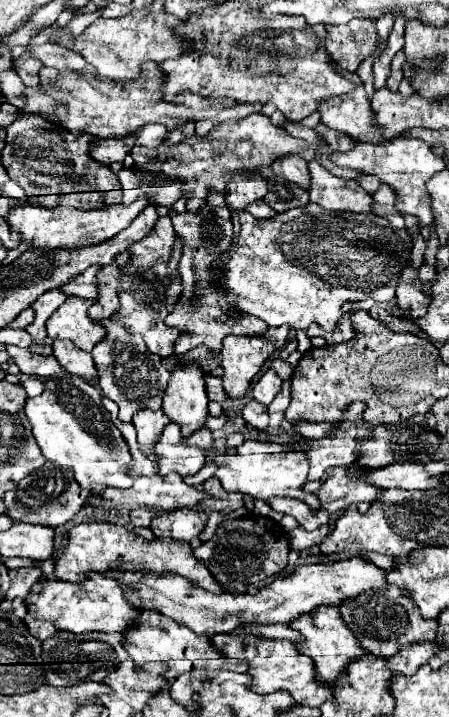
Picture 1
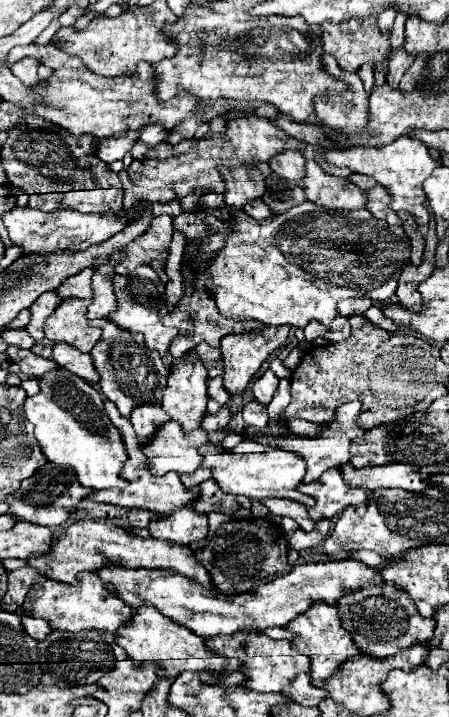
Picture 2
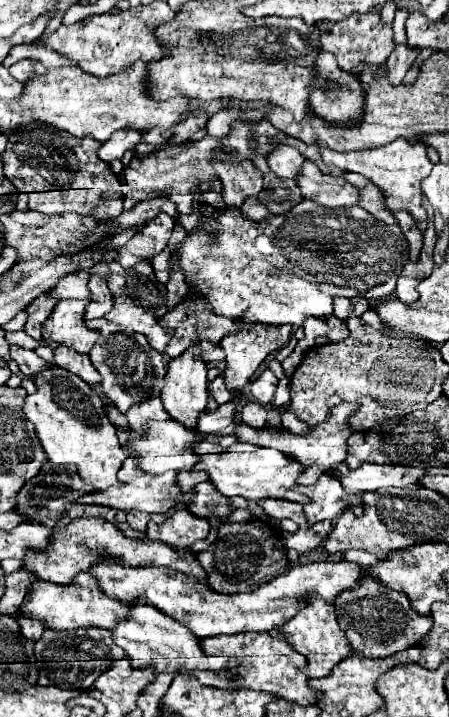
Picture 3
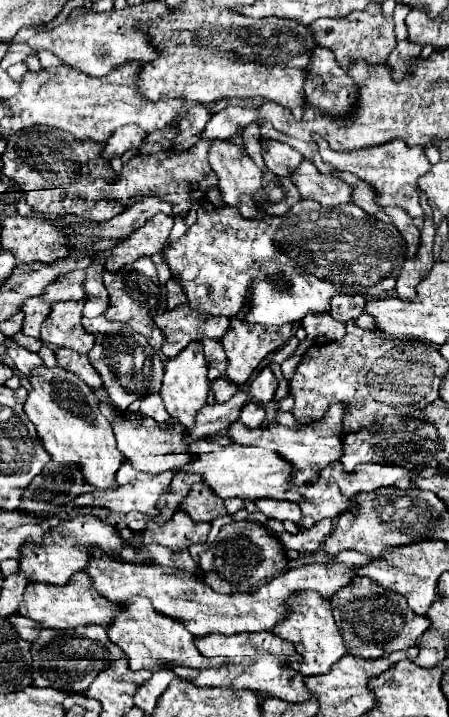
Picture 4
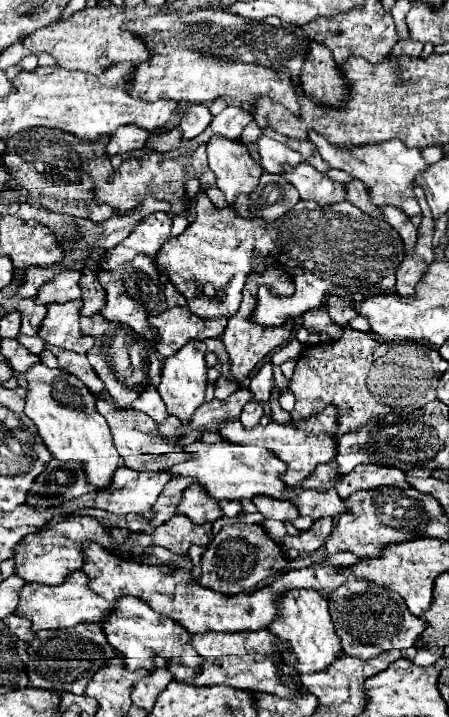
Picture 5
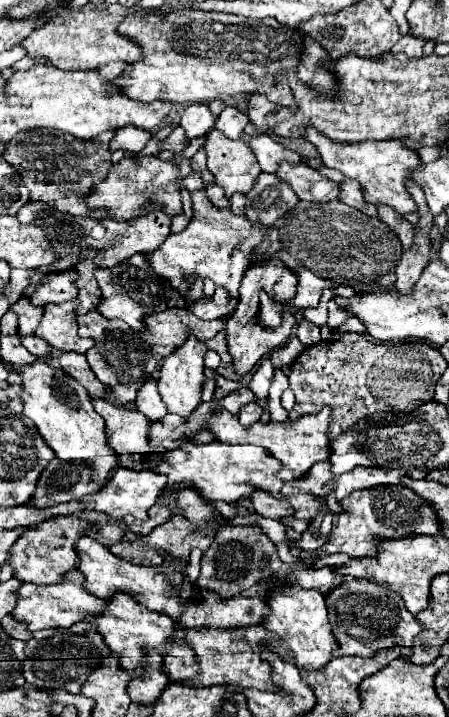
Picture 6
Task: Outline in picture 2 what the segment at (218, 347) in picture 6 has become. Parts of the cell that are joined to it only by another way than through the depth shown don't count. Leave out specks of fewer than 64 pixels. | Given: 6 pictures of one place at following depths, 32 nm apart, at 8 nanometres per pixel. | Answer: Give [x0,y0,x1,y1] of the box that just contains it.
[196,344,220,362]

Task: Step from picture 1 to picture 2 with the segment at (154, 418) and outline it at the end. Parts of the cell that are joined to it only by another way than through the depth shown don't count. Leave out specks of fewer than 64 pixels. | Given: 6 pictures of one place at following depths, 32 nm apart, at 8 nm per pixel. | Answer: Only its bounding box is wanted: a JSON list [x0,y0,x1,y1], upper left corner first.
[130,404,170,444]

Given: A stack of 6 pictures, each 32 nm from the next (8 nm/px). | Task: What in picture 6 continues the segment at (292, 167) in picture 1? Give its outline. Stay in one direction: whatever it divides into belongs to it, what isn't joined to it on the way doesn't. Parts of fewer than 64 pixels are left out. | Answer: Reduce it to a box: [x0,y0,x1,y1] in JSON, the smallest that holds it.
[242,134,302,172]

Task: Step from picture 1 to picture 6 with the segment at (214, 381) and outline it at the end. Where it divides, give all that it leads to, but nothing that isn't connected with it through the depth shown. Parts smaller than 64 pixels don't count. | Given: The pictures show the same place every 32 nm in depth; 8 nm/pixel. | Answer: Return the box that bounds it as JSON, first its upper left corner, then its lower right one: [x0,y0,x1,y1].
[216,376,242,398]

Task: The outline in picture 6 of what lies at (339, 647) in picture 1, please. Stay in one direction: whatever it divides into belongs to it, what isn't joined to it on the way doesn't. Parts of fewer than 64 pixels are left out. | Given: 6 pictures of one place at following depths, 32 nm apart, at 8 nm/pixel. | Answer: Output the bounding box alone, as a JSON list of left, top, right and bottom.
[264,586,338,670]

